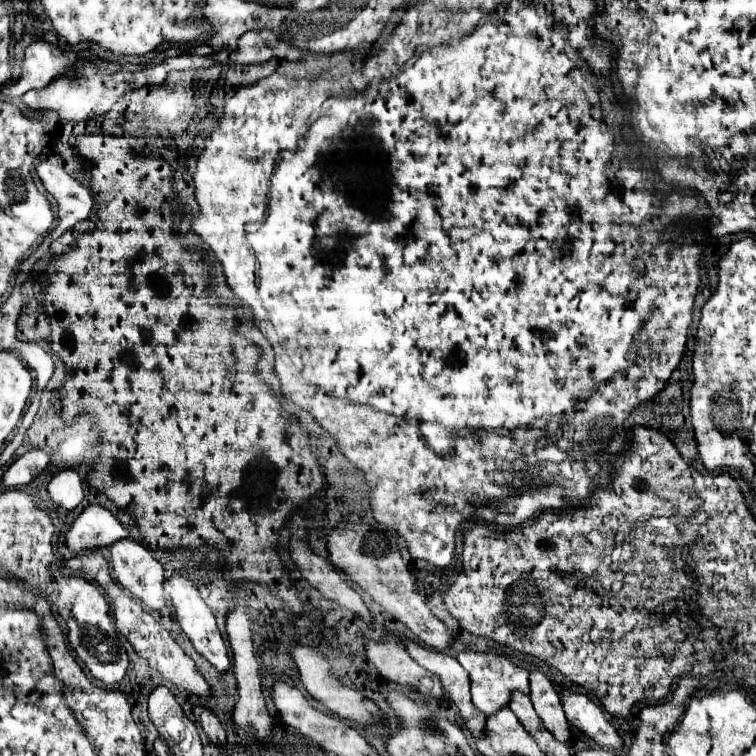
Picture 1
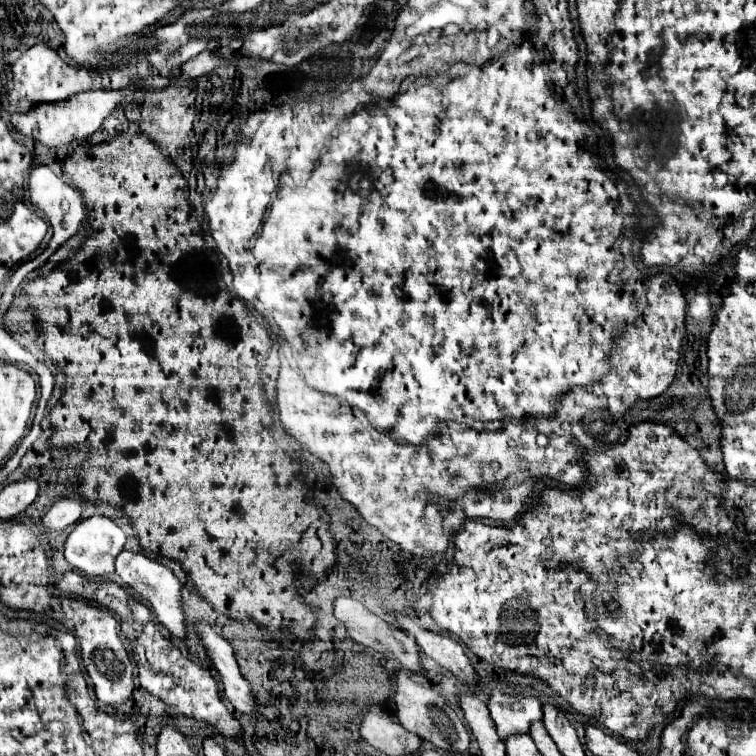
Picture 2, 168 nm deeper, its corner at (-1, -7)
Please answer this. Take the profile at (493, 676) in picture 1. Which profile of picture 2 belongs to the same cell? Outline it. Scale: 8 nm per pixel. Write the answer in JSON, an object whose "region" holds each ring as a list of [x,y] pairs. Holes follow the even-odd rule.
{"region":[[[493,693],[487,707],[503,741],[507,741],[507,737],[513,737],[515,733],[529,733],[531,723],[543,719],[541,703],[533,697],[511,697],[505,693]]]}

